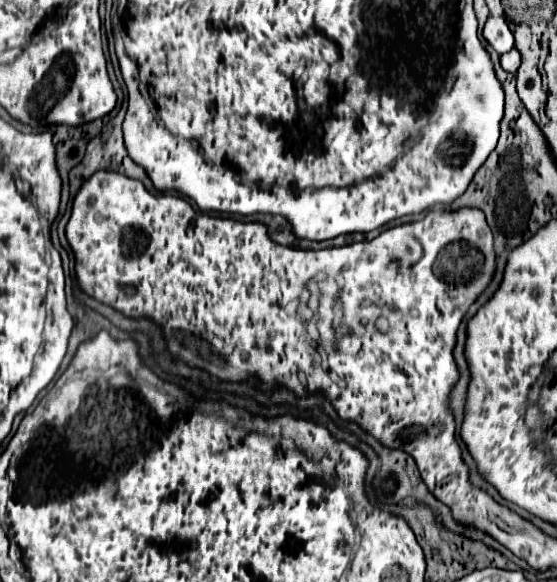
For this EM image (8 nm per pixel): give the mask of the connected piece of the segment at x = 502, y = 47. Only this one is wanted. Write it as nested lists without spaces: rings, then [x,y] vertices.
[[[489,17],[487,23],[485,23],[485,29],[483,29],[483,37],[487,39],[487,43],[499,53],[499,55],[505,55],[509,53],[515,43],[513,43],[513,33],[507,25],[505,19],[501,17]]]

